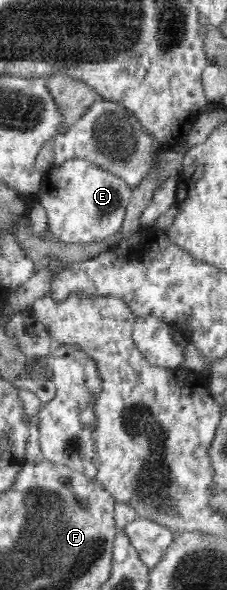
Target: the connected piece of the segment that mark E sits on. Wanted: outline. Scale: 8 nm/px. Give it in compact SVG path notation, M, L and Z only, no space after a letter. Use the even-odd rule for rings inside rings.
M76 157L64 160L62 164L55 163L42 173L39 189L33 196L33 203L39 202L43 205L44 212L47 212L46 237L58 240L60 244L100 244L122 228L127 204L132 196L132 187L119 176L86 159Z

